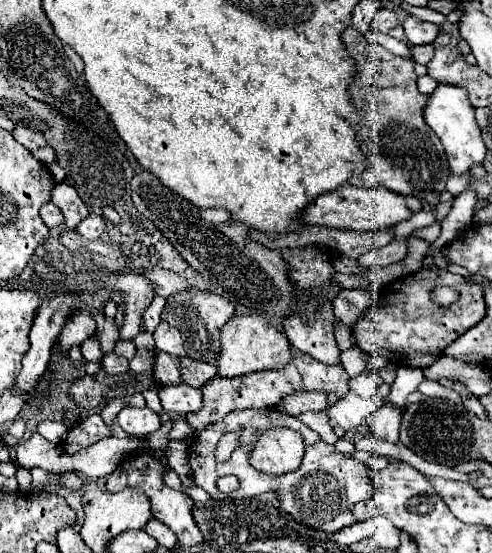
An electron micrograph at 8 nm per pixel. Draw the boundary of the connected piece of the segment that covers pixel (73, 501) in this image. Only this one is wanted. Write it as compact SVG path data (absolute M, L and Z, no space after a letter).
M74 490L74 492L68 492L68 496L66 496L68 506L72 506L78 514L78 520L76 520L76 526L74 526L76 530L78 530L78 524L82 524L82 520L84 520L84 512L82 512L82 506L80 506L82 496L84 496L84 490Z

